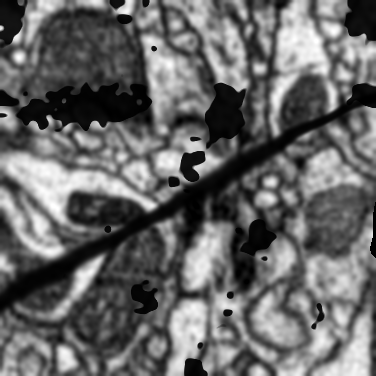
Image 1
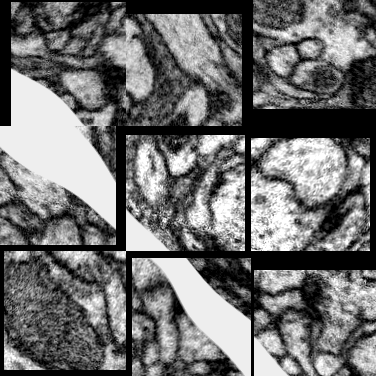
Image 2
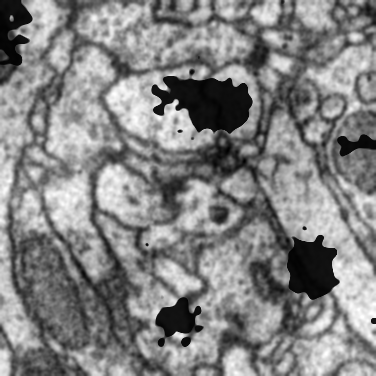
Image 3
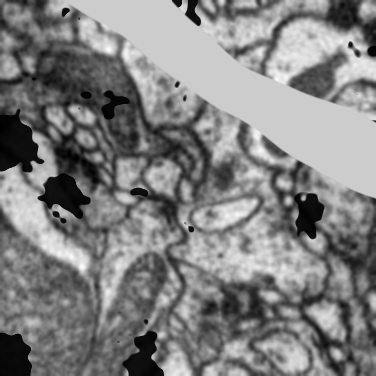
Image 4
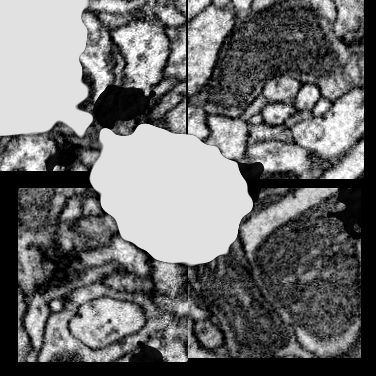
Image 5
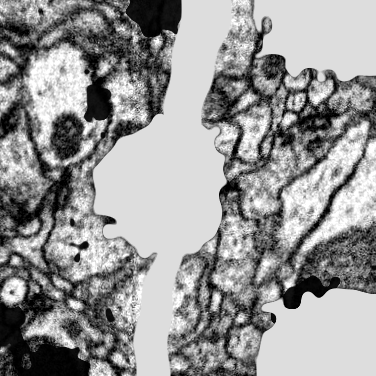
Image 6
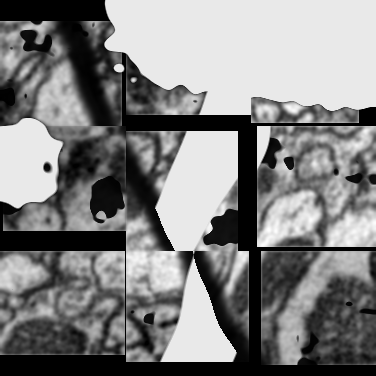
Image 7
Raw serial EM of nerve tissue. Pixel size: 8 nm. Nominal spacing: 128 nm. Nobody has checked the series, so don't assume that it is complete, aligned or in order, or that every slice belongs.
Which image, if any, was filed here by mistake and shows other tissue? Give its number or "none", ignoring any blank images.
none

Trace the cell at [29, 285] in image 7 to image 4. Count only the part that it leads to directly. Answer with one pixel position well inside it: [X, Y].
[330, 320]

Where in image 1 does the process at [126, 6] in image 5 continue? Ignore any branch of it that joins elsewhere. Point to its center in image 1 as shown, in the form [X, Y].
[333, 30]

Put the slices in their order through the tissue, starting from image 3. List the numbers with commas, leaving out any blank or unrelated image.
3, 2, 1, 5, 4, 6, 7

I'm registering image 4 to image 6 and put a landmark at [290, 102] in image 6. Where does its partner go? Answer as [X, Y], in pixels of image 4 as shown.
[94, 134]

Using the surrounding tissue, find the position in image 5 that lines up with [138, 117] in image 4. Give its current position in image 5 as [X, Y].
[213, 69]

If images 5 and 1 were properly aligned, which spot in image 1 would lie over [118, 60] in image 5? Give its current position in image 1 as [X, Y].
[258, 95]

